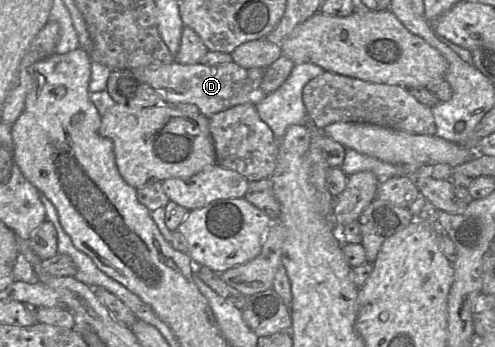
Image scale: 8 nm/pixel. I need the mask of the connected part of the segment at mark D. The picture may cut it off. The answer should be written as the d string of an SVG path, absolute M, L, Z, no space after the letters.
M174 61L162 66L148 66L130 69L138 78L154 88L165 103L188 103L198 107L201 114L210 118L216 113L241 104L257 105L268 94L254 84L249 78L247 69L234 61L216 66L182 64Z

